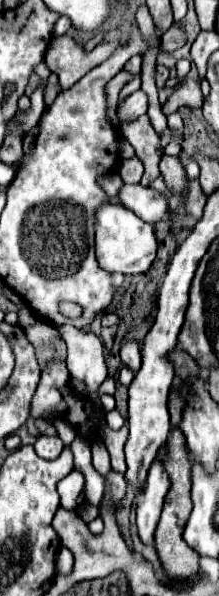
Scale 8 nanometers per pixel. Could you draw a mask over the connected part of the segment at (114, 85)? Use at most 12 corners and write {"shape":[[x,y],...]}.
{"shape":[[117,73],[107,85],[105,95],[109,101],[109,121],[119,127],[115,113],[119,91],[131,79],[129,73]]}

